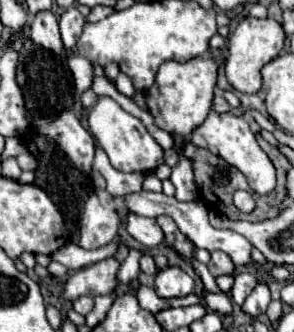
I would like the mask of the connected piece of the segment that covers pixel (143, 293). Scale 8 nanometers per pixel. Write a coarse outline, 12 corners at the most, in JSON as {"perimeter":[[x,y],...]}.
{"perimeter":[[139,286],[135,296],[145,310],[157,314],[171,308],[149,286]]}

